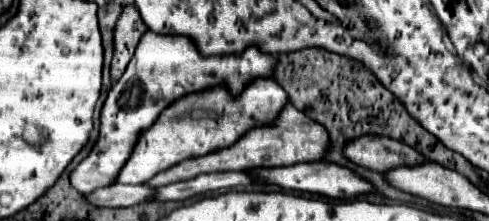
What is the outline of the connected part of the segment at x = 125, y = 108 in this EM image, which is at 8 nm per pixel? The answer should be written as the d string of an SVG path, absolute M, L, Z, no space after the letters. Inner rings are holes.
M148 31L140 39L140 45L126 73L118 83L112 85L100 113L98 141L94 143L88 157L82 159L70 173L70 183L80 193L90 193L98 187L112 185L134 147L138 133L150 127L164 107L168 107L182 95L214 87L220 81L226 83L230 93L240 93L244 89L242 85L250 83L252 79L270 77L274 71L274 63L276 57L264 55L256 47L246 49L240 57L202 57L188 37L158 35L154 31Z

